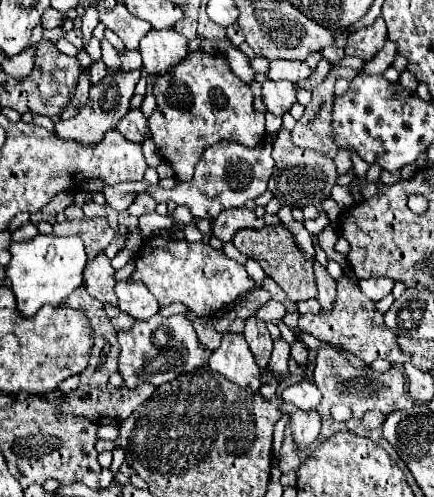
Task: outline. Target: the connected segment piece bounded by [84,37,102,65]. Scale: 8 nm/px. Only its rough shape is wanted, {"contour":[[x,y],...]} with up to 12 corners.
{"contour":[[92,37],[84,49],[92,63],[102,57],[101,41]]}

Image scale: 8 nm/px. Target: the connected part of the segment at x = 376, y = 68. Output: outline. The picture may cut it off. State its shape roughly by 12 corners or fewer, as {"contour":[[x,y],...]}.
{"contour":[[385,41],[371,61],[363,65],[365,75],[383,75],[397,55],[395,43]]}

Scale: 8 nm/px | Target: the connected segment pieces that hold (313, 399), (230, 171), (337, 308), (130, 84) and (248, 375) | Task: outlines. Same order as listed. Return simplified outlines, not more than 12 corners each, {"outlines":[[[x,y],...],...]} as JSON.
{"outlines":[[[313,381],[283,391],[283,401],[309,411],[319,405],[321,393]],[[211,145],[191,183],[105,185],[115,211],[139,193],[215,219],[267,191],[271,145]],[[347,275],[329,311],[299,329],[367,365],[411,361],[383,313]],[[141,73],[91,84],[79,113],[55,135],[97,143],[129,111]],[[241,333],[221,337],[209,367],[259,389],[253,353]]]}

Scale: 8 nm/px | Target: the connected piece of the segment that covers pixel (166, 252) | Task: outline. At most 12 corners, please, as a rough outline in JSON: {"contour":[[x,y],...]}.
{"contour":[[149,237],[133,281],[213,317],[255,289],[207,243]]}

